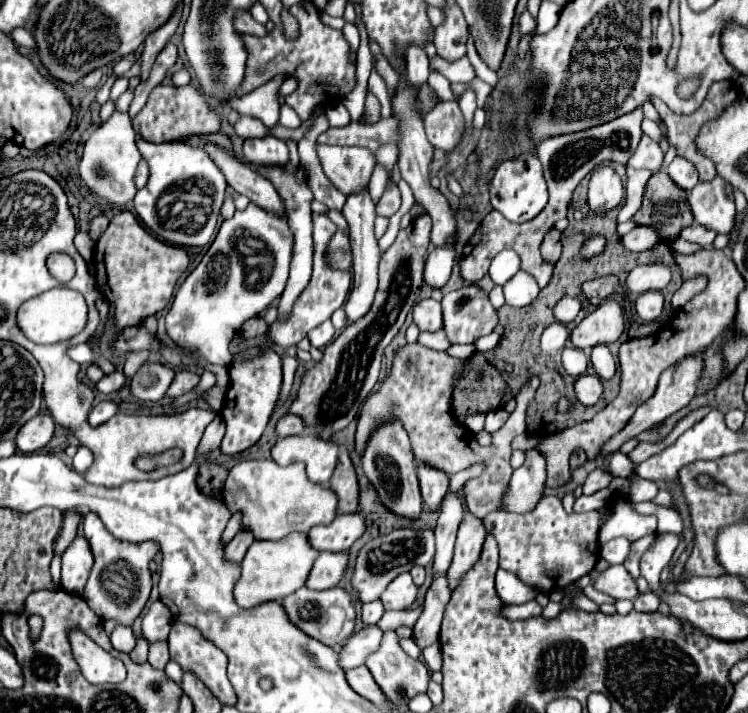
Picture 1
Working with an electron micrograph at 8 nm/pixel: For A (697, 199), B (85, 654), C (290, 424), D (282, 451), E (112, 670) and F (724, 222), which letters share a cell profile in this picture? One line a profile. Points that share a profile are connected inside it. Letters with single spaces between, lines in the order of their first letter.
A F
B E
C
D

